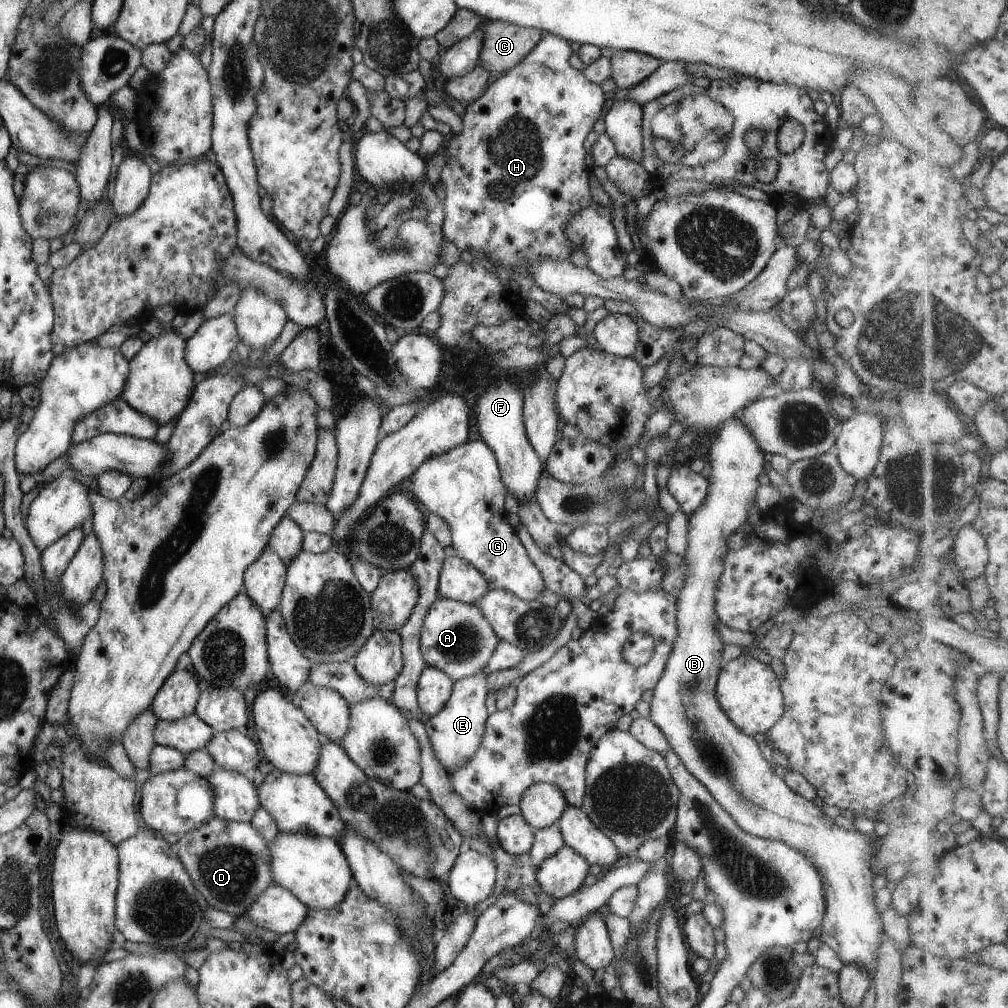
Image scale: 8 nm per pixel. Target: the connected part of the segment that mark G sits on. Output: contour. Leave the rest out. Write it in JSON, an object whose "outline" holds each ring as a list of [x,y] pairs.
{"outline":[[[468,440],[432,458],[427,458],[402,482],[402,490],[412,500],[420,502],[427,514],[434,513],[443,518],[451,532],[451,545],[455,553],[475,566],[488,581],[489,590],[506,589],[527,601],[542,600],[545,582],[541,570],[534,564],[526,547],[522,544],[516,528],[508,523],[504,500],[508,494],[503,483],[500,467],[494,452],[481,440]]]}

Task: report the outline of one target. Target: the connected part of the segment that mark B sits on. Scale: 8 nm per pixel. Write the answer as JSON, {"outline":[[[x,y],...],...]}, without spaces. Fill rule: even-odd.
{"outline":[[[736,417],[723,424],[718,436],[709,448],[706,460],[711,466],[706,498],[689,516],[688,540],[684,564],[687,565],[683,588],[677,596],[676,620],[678,636],[674,641],[664,672],[653,688],[650,703],[650,719],[666,735],[671,750],[683,762],[688,772],[695,776],[716,799],[716,802],[738,823],[738,826],[755,837],[782,841],[799,850],[816,867],[821,876],[826,899],[826,914],[822,921],[820,939],[838,953],[844,964],[857,964],[867,968],[873,978],[877,965],[877,952],[884,933],[879,909],[875,903],[872,887],[871,843],[884,834],[884,830],[864,833],[858,829],[838,827],[822,809],[796,794],[786,781],[774,772],[774,766],[764,759],[754,737],[744,734],[727,716],[716,698],[717,680],[724,665],[722,649],[724,643],[716,629],[720,620],[715,611],[718,579],[723,573],[723,558],[730,550],[727,540],[739,530],[748,518],[748,512],[755,504],[760,484],[758,477],[768,467],[769,456],[758,446],[748,427]]]}

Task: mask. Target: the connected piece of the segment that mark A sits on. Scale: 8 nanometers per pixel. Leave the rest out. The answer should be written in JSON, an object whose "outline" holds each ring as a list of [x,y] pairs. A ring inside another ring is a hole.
{"outline":[[[435,598],[426,611],[421,628],[421,653],[427,666],[440,669],[453,681],[481,672],[500,642],[477,603]]]}

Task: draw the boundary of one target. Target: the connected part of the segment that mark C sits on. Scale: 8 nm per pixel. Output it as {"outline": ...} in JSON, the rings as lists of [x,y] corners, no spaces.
{"outline":[[[487,20],[479,64],[494,76],[509,71],[532,52],[542,36],[535,28]]]}

